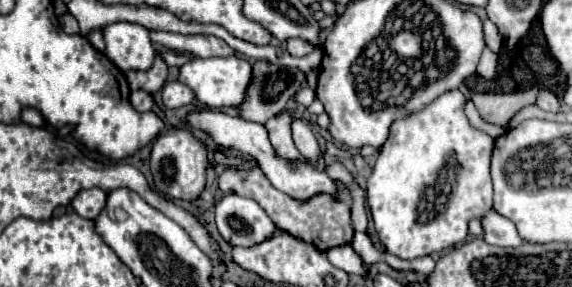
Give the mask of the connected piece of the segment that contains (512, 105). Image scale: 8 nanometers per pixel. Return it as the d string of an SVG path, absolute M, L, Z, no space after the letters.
M529 89L529 91L509 93L509 95L471 93L471 99L487 123L505 127L523 107L537 103L537 91L539 89Z

